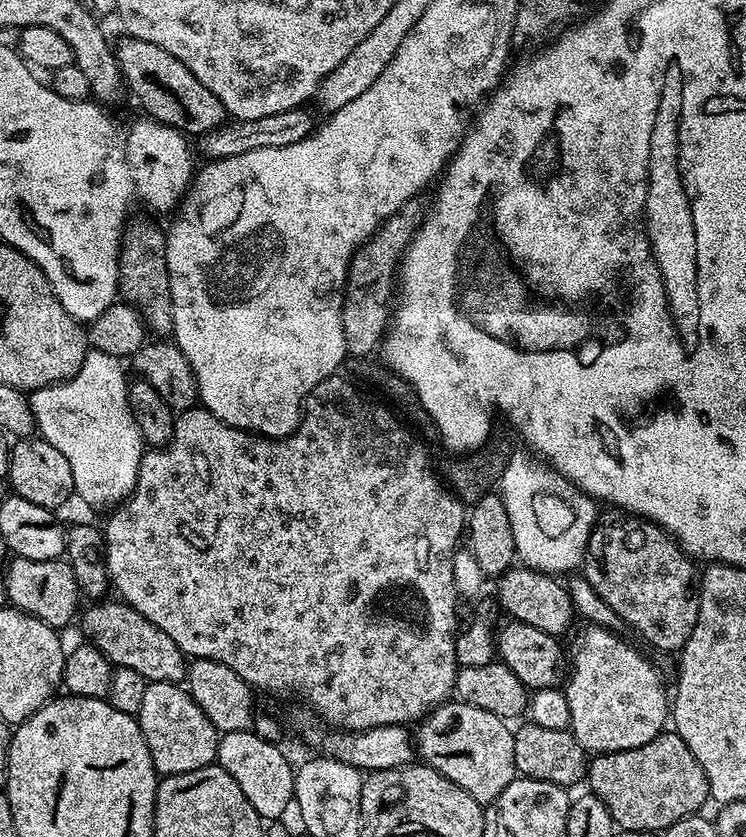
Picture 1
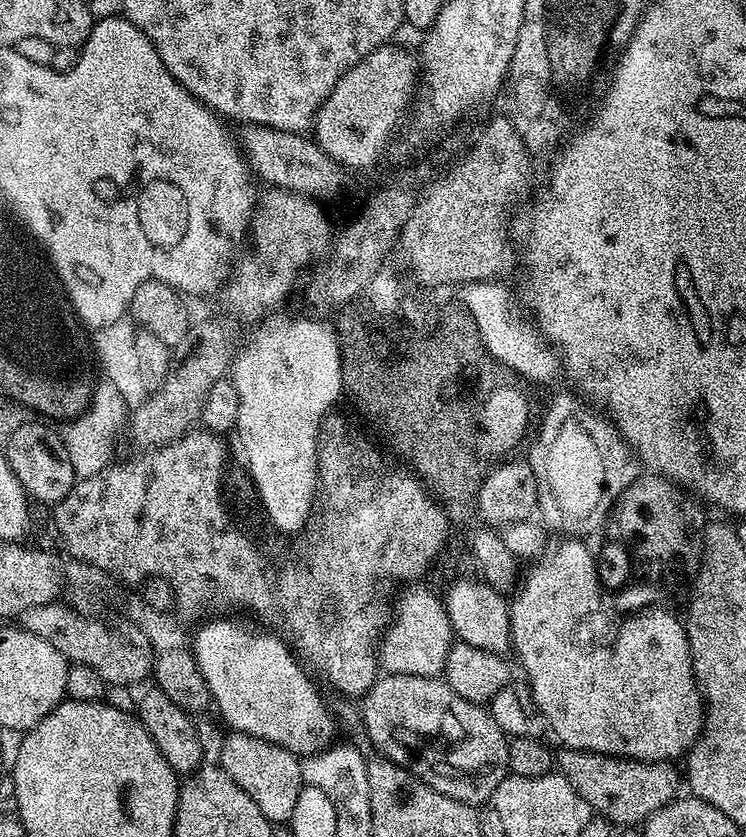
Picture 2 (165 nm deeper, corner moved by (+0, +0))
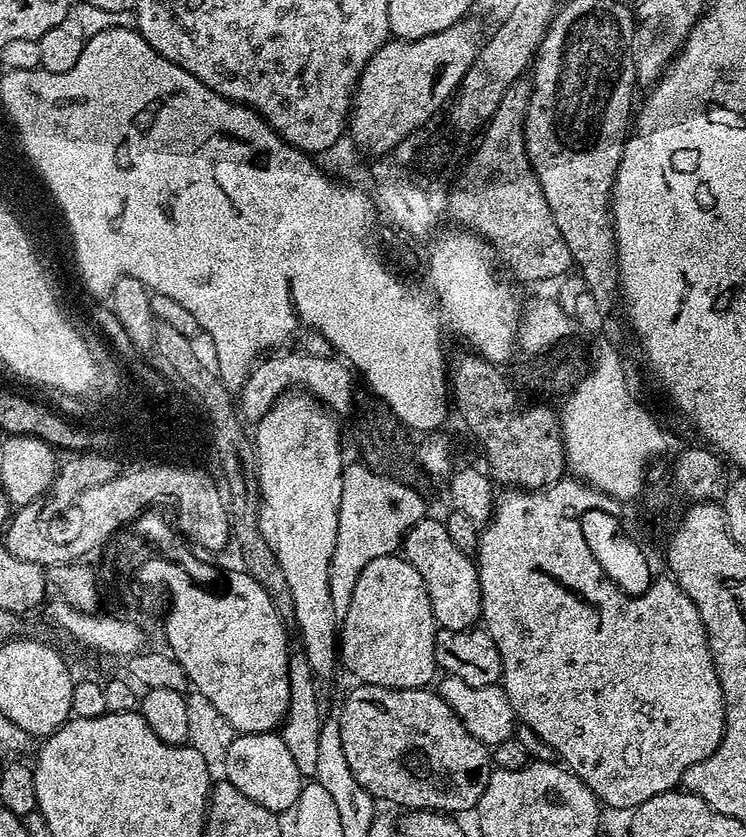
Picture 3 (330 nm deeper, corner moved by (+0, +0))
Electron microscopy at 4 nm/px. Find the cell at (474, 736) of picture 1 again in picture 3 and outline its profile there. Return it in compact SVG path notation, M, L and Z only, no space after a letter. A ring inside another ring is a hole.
M357 683L344 700L338 723L342 734L342 751L354 778L377 801L401 804L404 810L431 810L445 814L471 813L479 804L494 771L492 752L450 710L439 691L427 688L387 688Z

